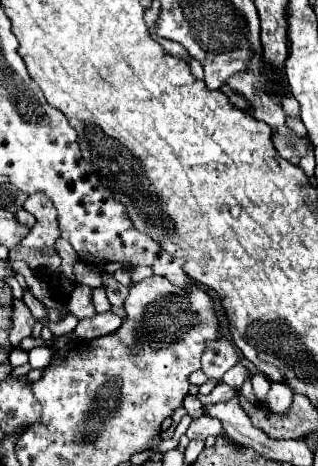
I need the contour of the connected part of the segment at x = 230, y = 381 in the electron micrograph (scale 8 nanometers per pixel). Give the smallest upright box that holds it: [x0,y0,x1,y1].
[223,363,251,391]

